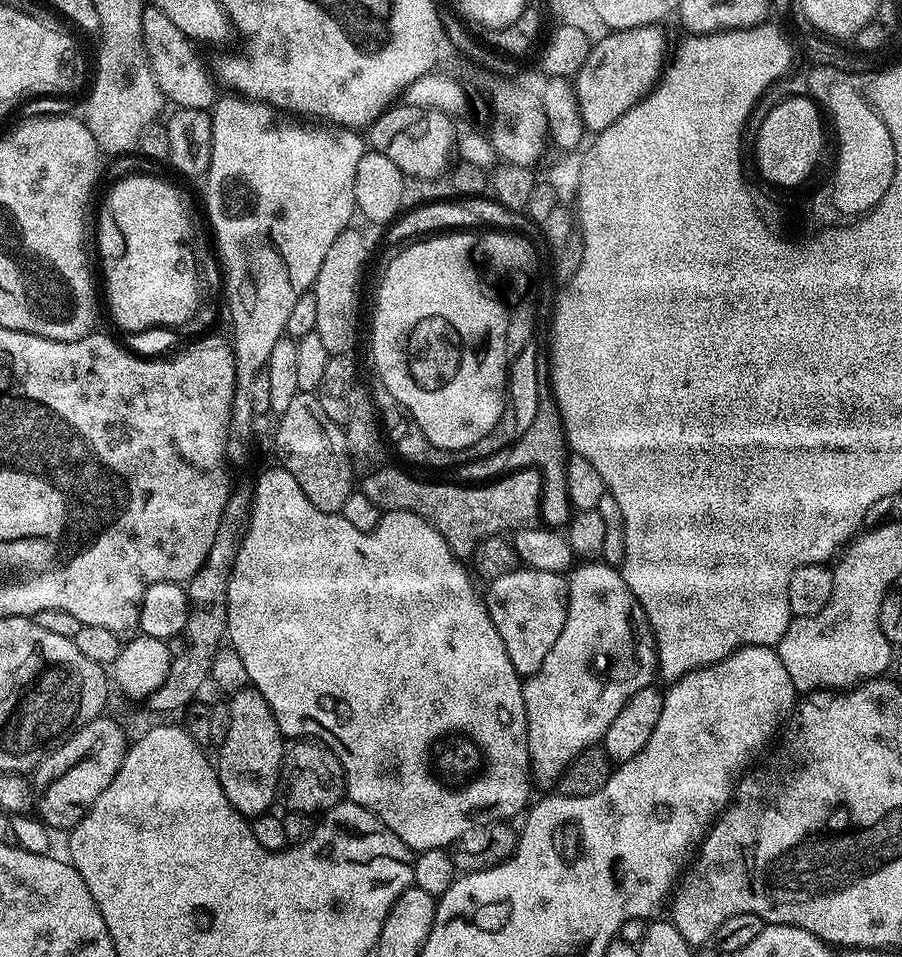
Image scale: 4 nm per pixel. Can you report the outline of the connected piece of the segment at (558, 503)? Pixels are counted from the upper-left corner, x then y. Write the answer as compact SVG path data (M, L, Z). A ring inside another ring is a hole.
M541 395L538 402L538 414L534 414L534 422L530 422L530 430L522 434L510 446L498 450L481 460L466 462L455 469L457 481L469 486L477 482L491 482L499 477L508 475L509 472L520 472L523 468L534 468L544 482L544 494L540 498L540 514L543 523L553 530L564 530L568 521L574 515L570 502L570 490L566 490L566 466L570 449L568 439L564 433L564 423L555 399L551 395Z

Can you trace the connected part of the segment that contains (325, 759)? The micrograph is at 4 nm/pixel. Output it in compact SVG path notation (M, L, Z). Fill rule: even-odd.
M296 738L285 747L280 763L279 791L282 793L284 808L293 812L323 814L346 796L344 771L338 758L325 744L311 738Z

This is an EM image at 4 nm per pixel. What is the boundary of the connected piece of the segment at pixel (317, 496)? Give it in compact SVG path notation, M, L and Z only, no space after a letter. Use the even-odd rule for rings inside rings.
M297 392L296 397L290 401L290 406L286 406L286 410L279 413L278 420L280 425L276 428L276 456L280 459L279 467L291 474L294 482L298 482L300 495L307 498L316 507L316 511L339 513L346 498L350 498L354 491L354 473L343 427L326 418L326 410L322 410L322 402L316 392Z

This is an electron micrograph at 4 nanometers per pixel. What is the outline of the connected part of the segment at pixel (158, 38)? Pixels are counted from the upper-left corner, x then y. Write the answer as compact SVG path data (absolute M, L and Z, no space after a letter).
M151 6L145 7L142 14L142 38L144 39L144 49L150 62L150 70L154 74L154 82L162 90L165 101L176 108L189 108L190 110L211 109L217 103L216 88L217 81L213 75L204 69L196 54L193 41L162 14L160 8Z

